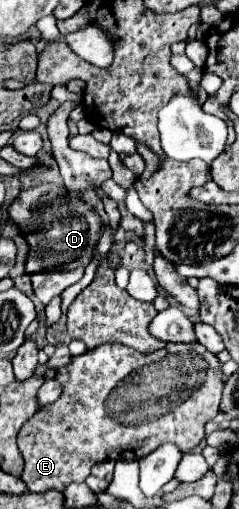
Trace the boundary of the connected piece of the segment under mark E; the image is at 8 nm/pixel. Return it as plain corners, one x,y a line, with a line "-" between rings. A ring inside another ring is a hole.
103,343
93,351
73,357
71,365
57,371
57,379
63,385
63,395
55,403
45,405
31,419
31,423
25,423
17,437
19,451
25,459
25,471
21,479
25,481
31,493
43,493
49,489
65,491
69,483
83,483
91,467
99,461
141,459
167,441
175,443
183,453
191,451
205,437
205,423
217,415
221,403
221,391
223,391
221,363
201,343
193,343
193,345
167,343
165,349
153,353
139,353
121,343
-
137,405
141,413
139,417
123,417
133,413
133,407
137,409

